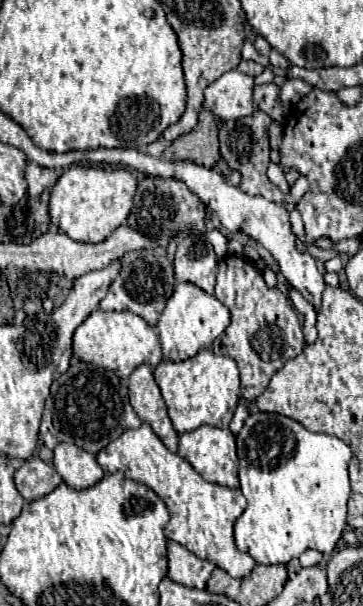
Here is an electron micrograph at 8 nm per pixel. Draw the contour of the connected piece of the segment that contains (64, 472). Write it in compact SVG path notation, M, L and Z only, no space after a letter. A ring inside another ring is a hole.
M57 444L53 454L53 466L69 488L91 488L103 478L103 470L95 456L75 444Z

